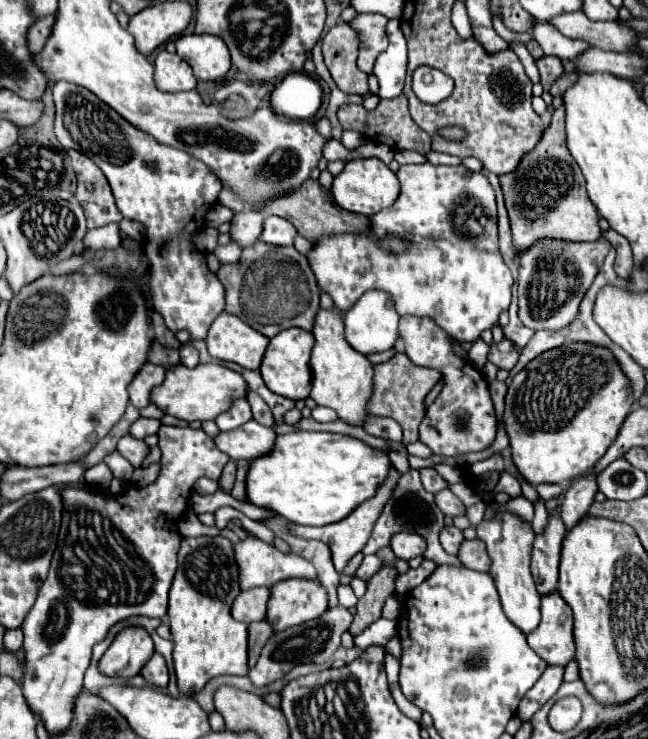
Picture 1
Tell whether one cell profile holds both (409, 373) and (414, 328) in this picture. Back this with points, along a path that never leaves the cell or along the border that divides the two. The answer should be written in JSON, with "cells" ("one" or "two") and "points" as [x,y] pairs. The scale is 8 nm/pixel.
{"cells":"two","points":[[404,352],[406,352],[406,355],[408,355],[408,357],[416,365],[437,369],[441,373],[441,376]]}

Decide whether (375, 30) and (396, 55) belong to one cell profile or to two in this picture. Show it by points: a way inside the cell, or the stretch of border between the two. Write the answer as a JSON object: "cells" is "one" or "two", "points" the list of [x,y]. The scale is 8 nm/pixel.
{"cells":"two","points":[[372,72],[379,54],[386,51],[389,45],[389,35],[387,32],[389,20]]}

